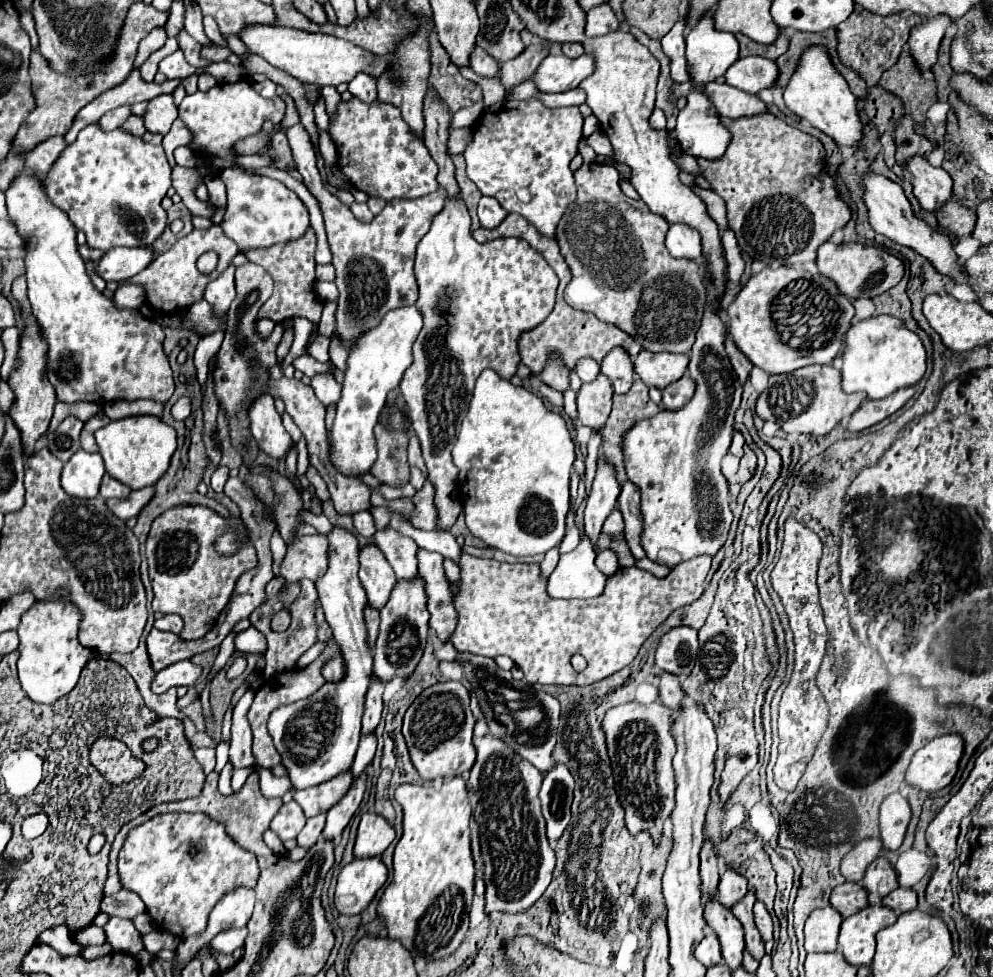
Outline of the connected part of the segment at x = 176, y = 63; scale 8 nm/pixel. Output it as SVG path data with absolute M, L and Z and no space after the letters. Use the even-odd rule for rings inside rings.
M176 50L174 54L166 56L162 62L160 62L160 72L166 74L166 78L188 78L192 74L196 74L196 68L190 66L182 54L182 50Z

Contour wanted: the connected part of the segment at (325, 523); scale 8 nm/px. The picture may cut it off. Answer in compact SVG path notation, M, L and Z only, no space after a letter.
M303 507L300 511L302 521L312 525L317 531L323 535L327 535L331 529L332 524L324 514L314 515L310 512L306 512Z

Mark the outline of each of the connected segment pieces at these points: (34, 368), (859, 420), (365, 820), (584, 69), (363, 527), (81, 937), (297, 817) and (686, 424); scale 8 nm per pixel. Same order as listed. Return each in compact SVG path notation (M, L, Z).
M24 276L14 280L12 294L22 304L22 314L26 318L26 332L22 336L22 348L18 352L20 360L22 360L22 368L18 368L18 372L14 372L14 376L8 382L16 394L16 402L14 402L14 408L10 410L10 418L20 432L24 456L32 456L36 452L34 446L36 446L38 438L44 436L48 430L48 424L50 424L50 418L54 412L54 404L56 404L56 392L54 392L52 384L48 384L48 380L46 380L46 348L42 348L42 340L38 340L38 324L34 324L34 318L30 316L30 306L28 306L30 302L26 300L26 278Z
M910 386L910 388L900 388L898 392L892 392L890 396L882 398L882 400L866 400L850 418L848 422L848 428L852 432L860 432L872 424L878 424L882 422L884 418L892 416L894 412L898 412L912 396L914 396L916 388Z
M366 812L362 814L362 820L360 820L354 856L356 858L380 856L392 844L394 838L396 838L394 826L386 818L374 812Z
M562 54L546 56L536 68L532 80L542 94L556 94L578 88L578 84L594 70L594 60L582 54L576 60L570 60Z
M358 512L358 516L354 516L354 528L360 536L364 538L372 538L376 528L374 528L374 520L370 512Z
M94 924L78 930L75 934L75 941L82 946L102 946L106 942L106 938L102 936L102 928Z
M288 802L284 804L278 814L274 816L272 824L270 824L270 830L274 830L282 840L290 840L290 838L296 838L298 832L304 828L306 824L306 816L302 812L302 808L298 808L298 804Z
M712 304L706 306L700 328L696 332L696 342L690 350L688 374L696 378L694 398L676 412L660 408L656 416L638 420L622 436L622 452L624 452L624 466L626 466L628 480L640 488L640 516L644 522L640 546L644 548L646 556L652 562L658 562L670 568L702 554L716 556L716 552L724 546L730 524L732 524L732 512L728 508L730 506L728 484L720 470L720 464L732 442L734 414L740 406L742 384L738 376L734 376L734 370L730 368L730 360L726 360L726 352L722 348L722 336L726 334L726 324L720 320L718 312L714 310L716 308Z

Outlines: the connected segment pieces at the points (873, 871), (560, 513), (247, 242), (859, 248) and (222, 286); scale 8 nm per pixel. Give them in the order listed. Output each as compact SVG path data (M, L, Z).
M878 856L866 870L866 876L862 880L864 888L868 892L876 892L878 896L886 896L888 892L896 890L898 888L898 878L896 878L896 870L894 866L884 858L884 856Z
M494 370L482 372L452 456L460 468L458 496L464 504L466 526L474 536L490 548L512 556L542 554L562 542L566 534L566 514L570 510L570 468L576 460L576 446L566 420L546 410L538 394L502 380Z
M230 168L220 172L222 182L228 188L228 206L222 222L222 230L230 236L240 250L262 248L280 242L298 240L308 228L308 210L298 196L278 180L266 176L250 176L242 168Z
M826 240L818 248L816 266L818 266L820 274L824 274L830 280L834 280L838 284L838 290L844 296L850 296L850 300L856 300L856 298L876 298L876 296L884 294L886 290L894 288L902 280L902 276L904 276L904 264L902 264L900 258L888 254L882 248L860 244L860 242L834 244L832 240Z
M228 266L212 284L212 292L204 290L204 300L214 306L214 314L222 316L228 312L230 302L234 300L234 266Z

